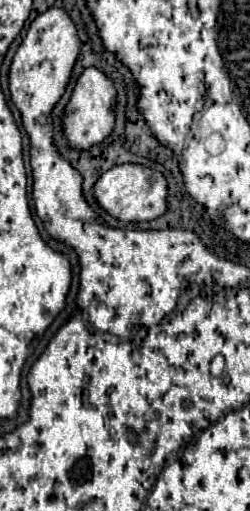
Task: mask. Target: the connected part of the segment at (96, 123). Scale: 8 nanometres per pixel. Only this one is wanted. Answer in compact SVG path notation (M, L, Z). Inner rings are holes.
M95 67L85 69L79 75L77 85L71 91L69 103L65 105L63 133L67 137L69 147L73 147L77 151L85 151L85 149L91 149L93 145L99 145L115 127L115 115L111 109L113 103L115 103L115 87L113 87L111 79Z

